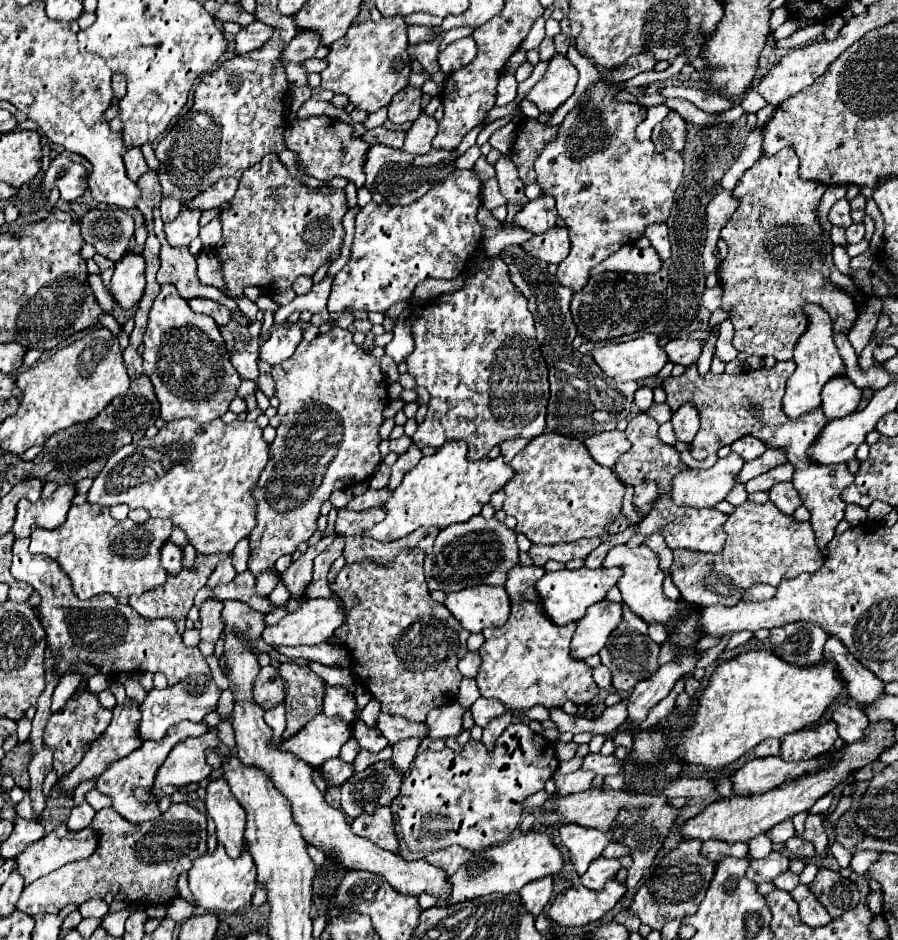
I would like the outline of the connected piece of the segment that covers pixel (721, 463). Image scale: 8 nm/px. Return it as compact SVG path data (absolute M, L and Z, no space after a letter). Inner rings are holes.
M735 453L719 459L709 469L683 469L673 477L671 501L695 509L715 507L737 485L735 475L743 467L743 459Z

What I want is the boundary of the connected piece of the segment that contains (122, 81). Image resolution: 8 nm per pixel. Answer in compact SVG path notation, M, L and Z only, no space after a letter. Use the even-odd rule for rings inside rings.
M113 73L113 93L115 93L115 99L121 99L127 91L127 79L123 73Z

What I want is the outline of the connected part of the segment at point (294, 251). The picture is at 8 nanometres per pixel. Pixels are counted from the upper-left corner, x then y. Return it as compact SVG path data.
M275 153L271 155L265 155L255 167L247 169L243 173L243 177L239 179L239 191L235 193L235 199L231 199L231 205L221 213L221 223L223 223L223 237L221 241L217 243L217 247L213 249L217 255L219 255L219 261L221 261L221 269L223 269L223 277L225 277L225 283L227 283L227 295L229 297L241 297L243 295L243 289L247 285L255 285L255 287L267 287L267 289L287 289L291 287L291 283L299 277L299 275L313 275L327 259L337 259L339 257L339 247L341 247L341 241L345 237L345 231L343 231L343 215L347 213L347 201L345 201L345 191L341 189L333 189L333 187L321 187L321 189L311 189L307 187L305 183L301 183L299 179L293 179L291 173L287 171L287 167L277 159Z

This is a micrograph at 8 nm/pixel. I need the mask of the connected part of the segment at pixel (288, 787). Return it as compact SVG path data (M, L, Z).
M223 601L225 609L223 609L223 619L225 619L225 657L227 657L227 679L231 683L231 691L235 695L235 709L233 709L233 729L235 729L235 739L237 739L237 757L251 767L257 767L261 771L265 771L269 775L269 779L273 781L273 785L277 787L279 793L283 793L289 803L291 803L291 811L293 811L293 819L295 823L301 827L303 837L307 839L309 845L315 845L317 849L321 849L325 853L327 859L341 863L347 869L365 869L377 875L383 875L397 891L401 893L411 893L411 895L421 895L421 893L431 893L437 899L447 901L451 885L447 883L447 875L445 871L425 863L425 861L405 861L403 857L385 851L381 847L377 847L375 843L371 843L369 839L363 839L359 835L355 835L351 831L351 827L345 821L345 815L339 809L333 809L323 793L315 787L313 783L313 769L295 759L291 753L285 753L277 747L271 747L271 727L267 727L267 723L263 721L265 711L253 701L253 681L259 673L259 665L257 665L257 655L251 653L251 645L243 643L241 639L237 639L233 635L233 627L239 627L241 631L245 631L251 639L261 637L265 623L263 623L263 615L253 611L251 607L247 607L241 601Z

